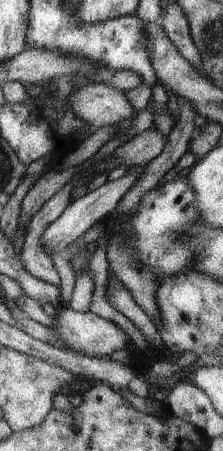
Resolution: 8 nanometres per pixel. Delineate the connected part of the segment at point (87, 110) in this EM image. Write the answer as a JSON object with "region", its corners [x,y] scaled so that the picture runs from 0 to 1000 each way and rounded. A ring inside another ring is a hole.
{"region":[[[381,184],[318,208],[327,244],[354,262],[399,271],[408,284],[525,277],[601,262],[614,246],[570,222],[570,204],[453,184]]]}

